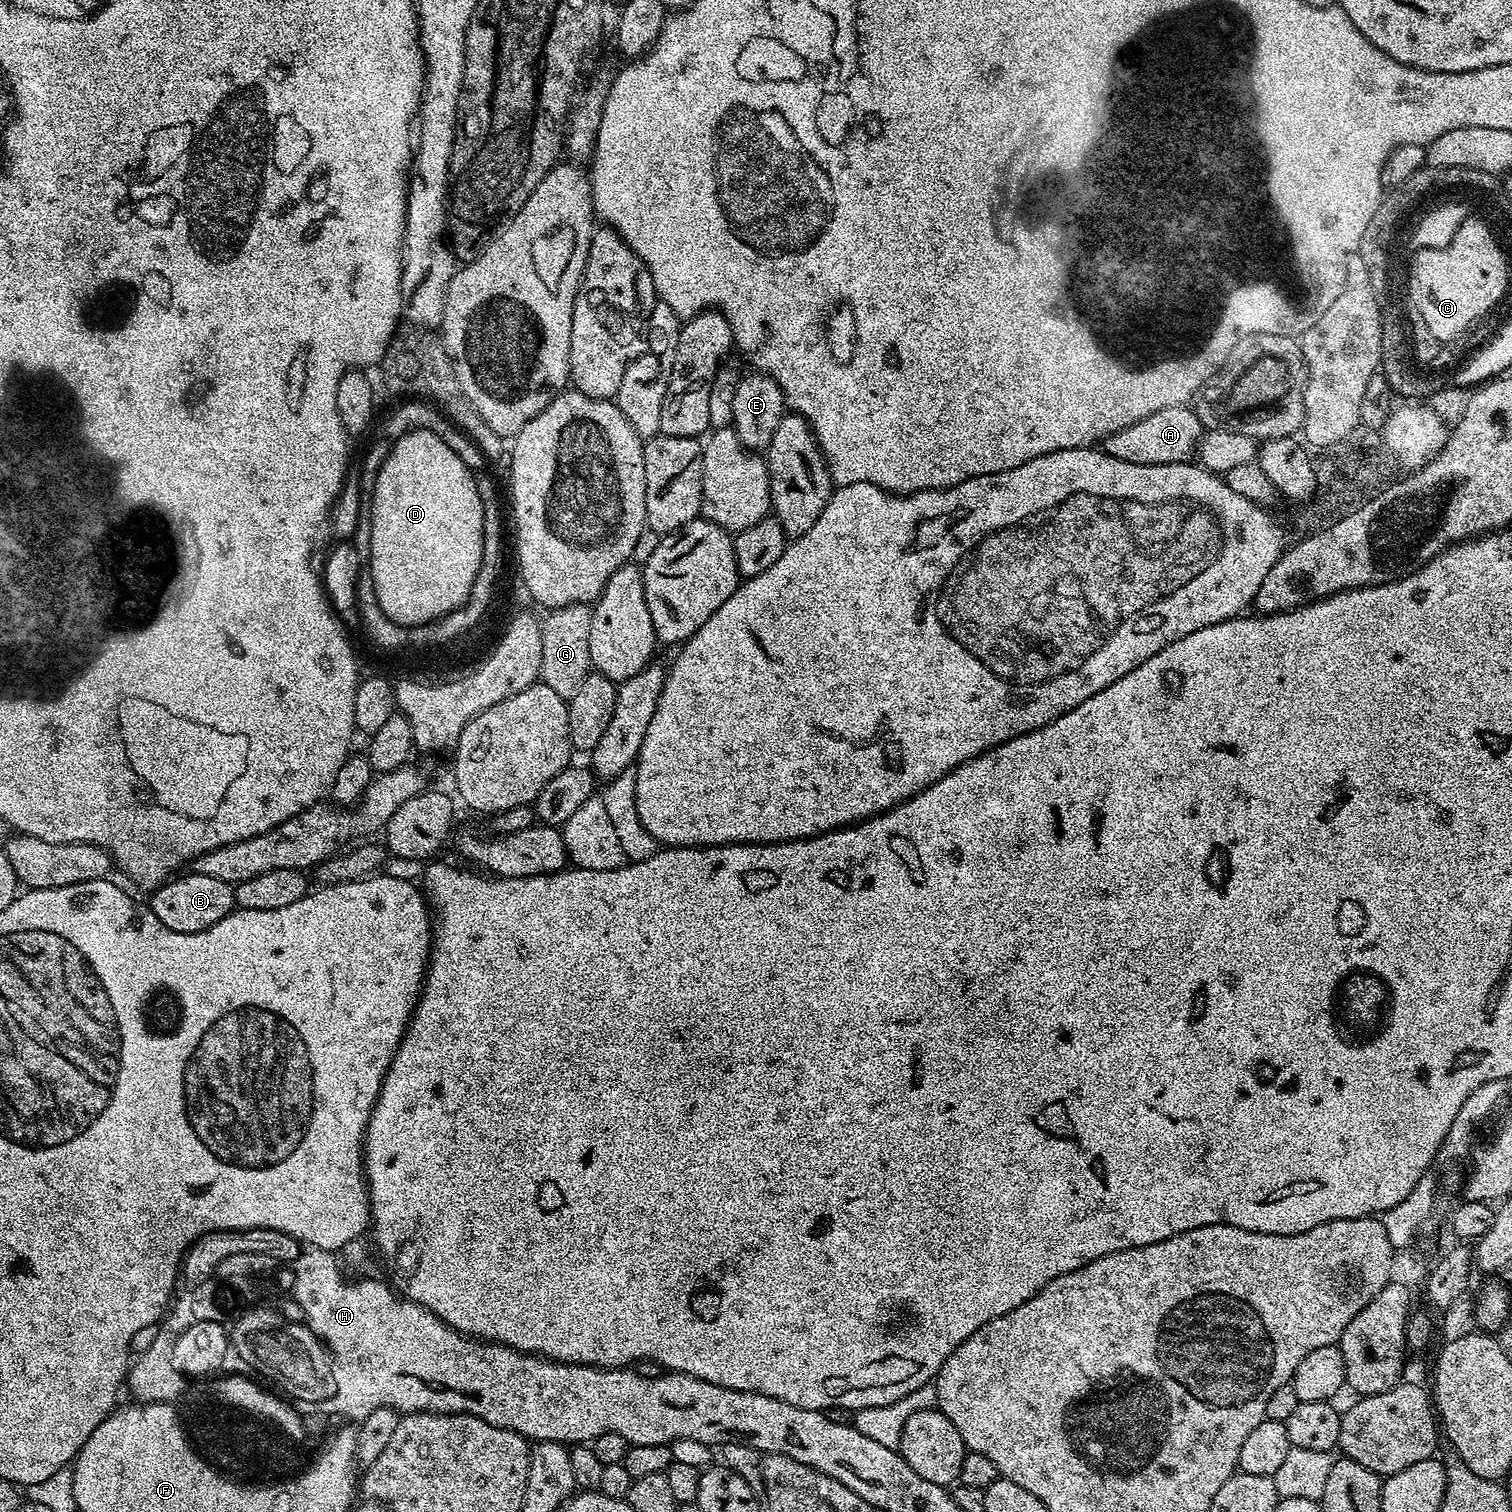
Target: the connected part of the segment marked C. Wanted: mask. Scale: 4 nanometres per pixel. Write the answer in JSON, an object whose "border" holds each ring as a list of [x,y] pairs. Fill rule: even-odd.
{"border":[[[1459,226],[1454,240],[1441,249],[1422,249],[1416,254],[1416,276],[1412,294],[1415,313],[1423,317],[1427,329],[1442,342],[1448,342],[1455,336],[1460,336],[1479,316],[1489,315],[1493,311],[1491,300],[1496,300],[1500,289],[1500,275],[1504,271],[1504,260],[1498,259],[1496,244],[1490,242],[1482,226]]]}

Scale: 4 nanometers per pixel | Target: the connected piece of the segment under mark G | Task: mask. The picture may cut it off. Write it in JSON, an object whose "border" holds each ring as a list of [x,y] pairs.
{"border":[[[571,604],[561,608],[553,608],[547,613],[548,617],[540,620],[542,630],[542,666],[540,680],[554,694],[565,701],[578,691],[578,686],[586,682],[588,673],[593,671],[590,662],[590,622],[592,608],[587,604]]]}

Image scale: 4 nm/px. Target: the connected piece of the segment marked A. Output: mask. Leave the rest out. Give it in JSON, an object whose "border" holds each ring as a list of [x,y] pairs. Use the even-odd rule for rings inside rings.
{"border":[[[1188,404],[1166,406],[1146,414],[1138,422],[1126,426],[1111,434],[1102,441],[1102,450],[1107,456],[1122,458],[1122,462],[1135,464],[1183,464],[1197,455],[1202,425],[1195,407]]]}

